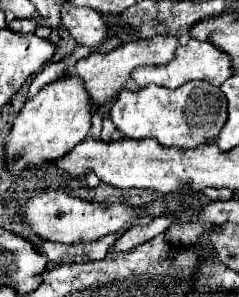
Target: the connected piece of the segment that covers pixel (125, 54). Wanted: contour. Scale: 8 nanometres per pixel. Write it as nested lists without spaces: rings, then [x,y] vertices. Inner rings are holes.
[[[150,37],[150,39],[138,39],[138,41],[132,41],[132,43],[126,43],[118,49],[114,49],[112,53],[108,55],[100,55],[100,53],[90,53],[86,59],[80,59],[74,67],[68,67],[64,71],[66,77],[78,77],[82,79],[88,95],[90,95],[90,101],[92,105],[96,107],[102,107],[106,103],[110,103],[118,93],[120,89],[132,89],[136,91],[136,83],[130,79],[130,73],[132,69],[140,67],[140,65],[162,65],[162,63],[168,63],[174,59],[174,51],[178,47],[178,39],[176,37]]]

